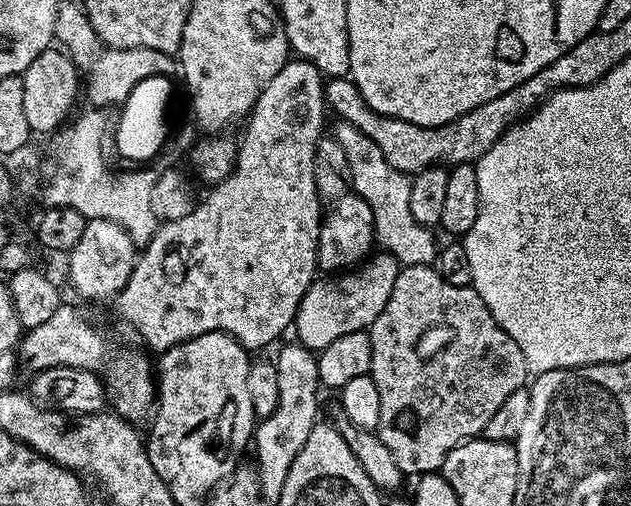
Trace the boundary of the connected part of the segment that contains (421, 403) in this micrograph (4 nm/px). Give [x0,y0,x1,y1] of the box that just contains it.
[368,265,530,477]

